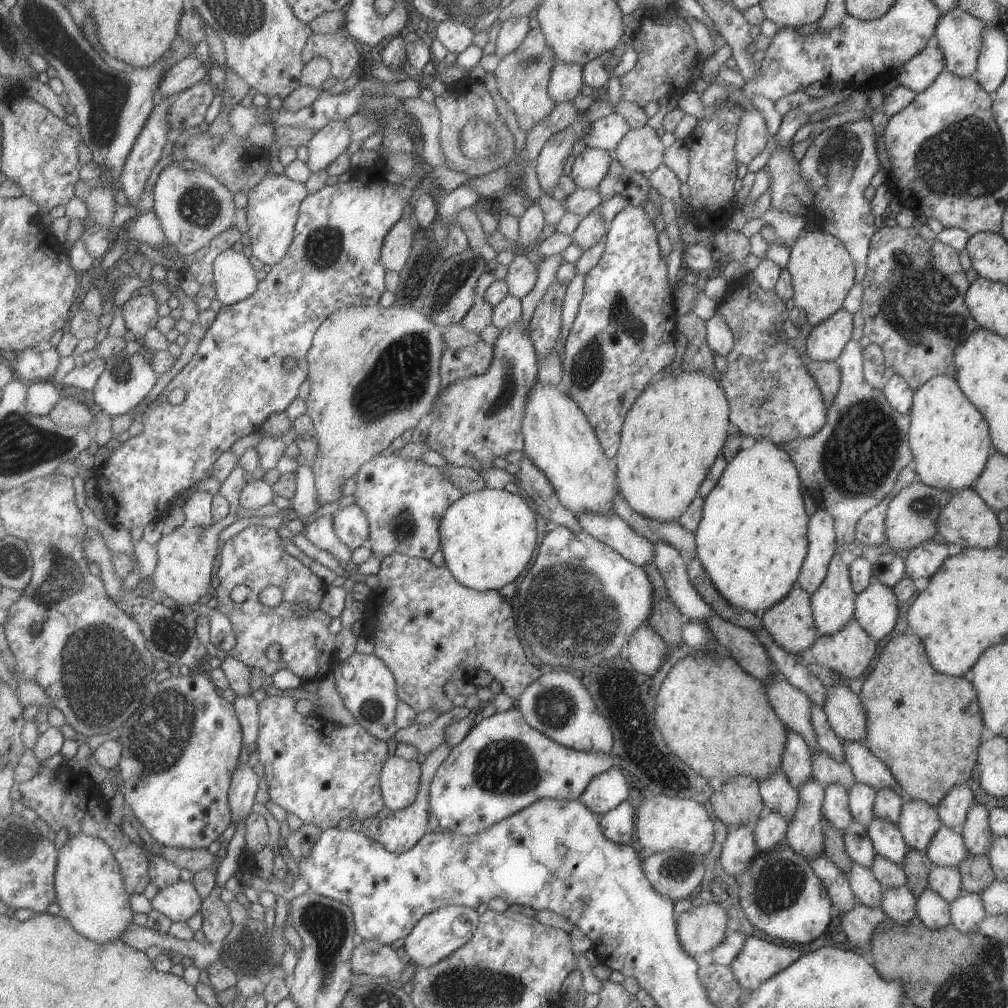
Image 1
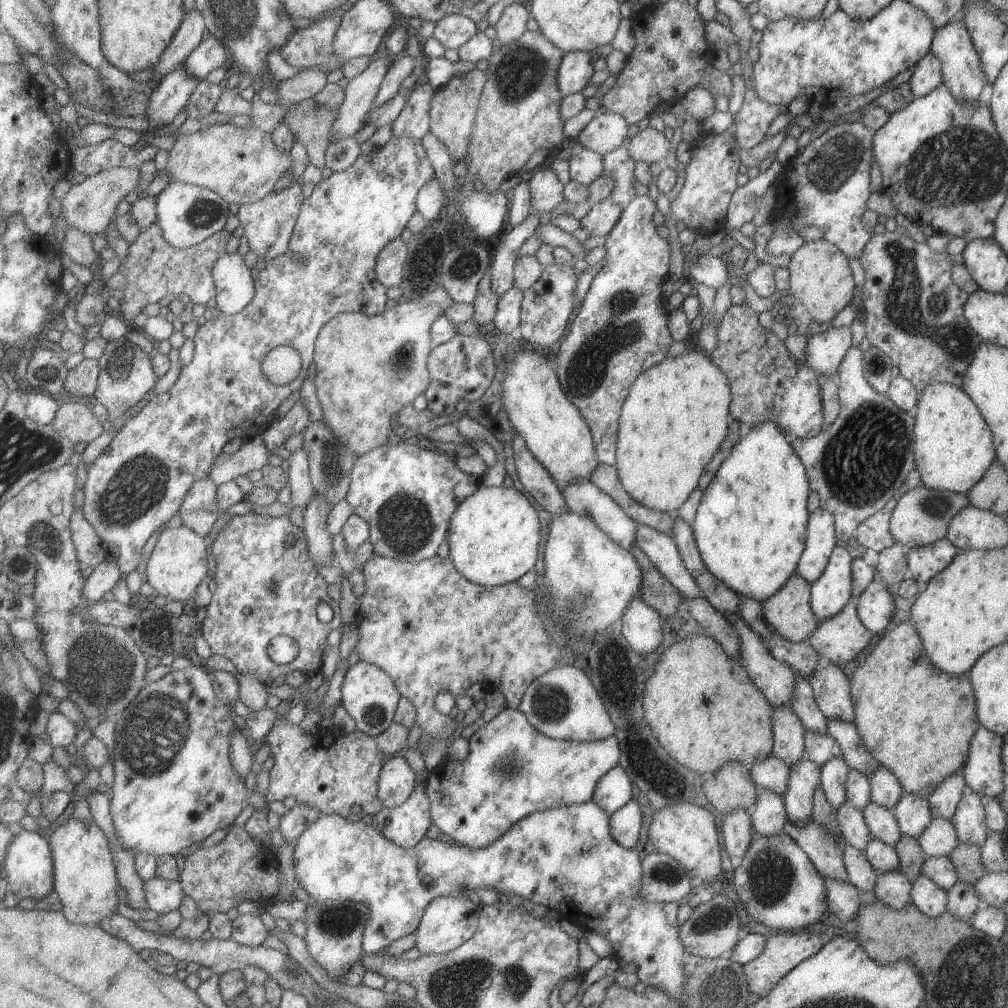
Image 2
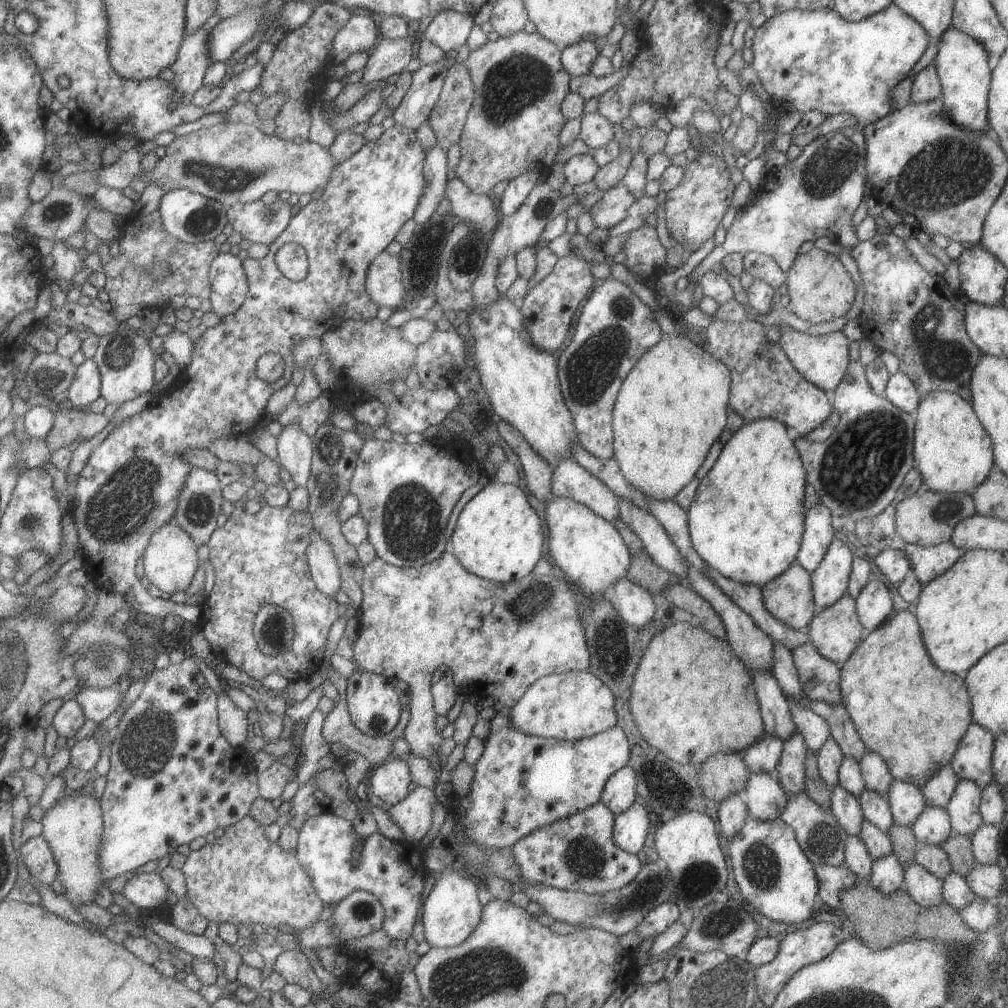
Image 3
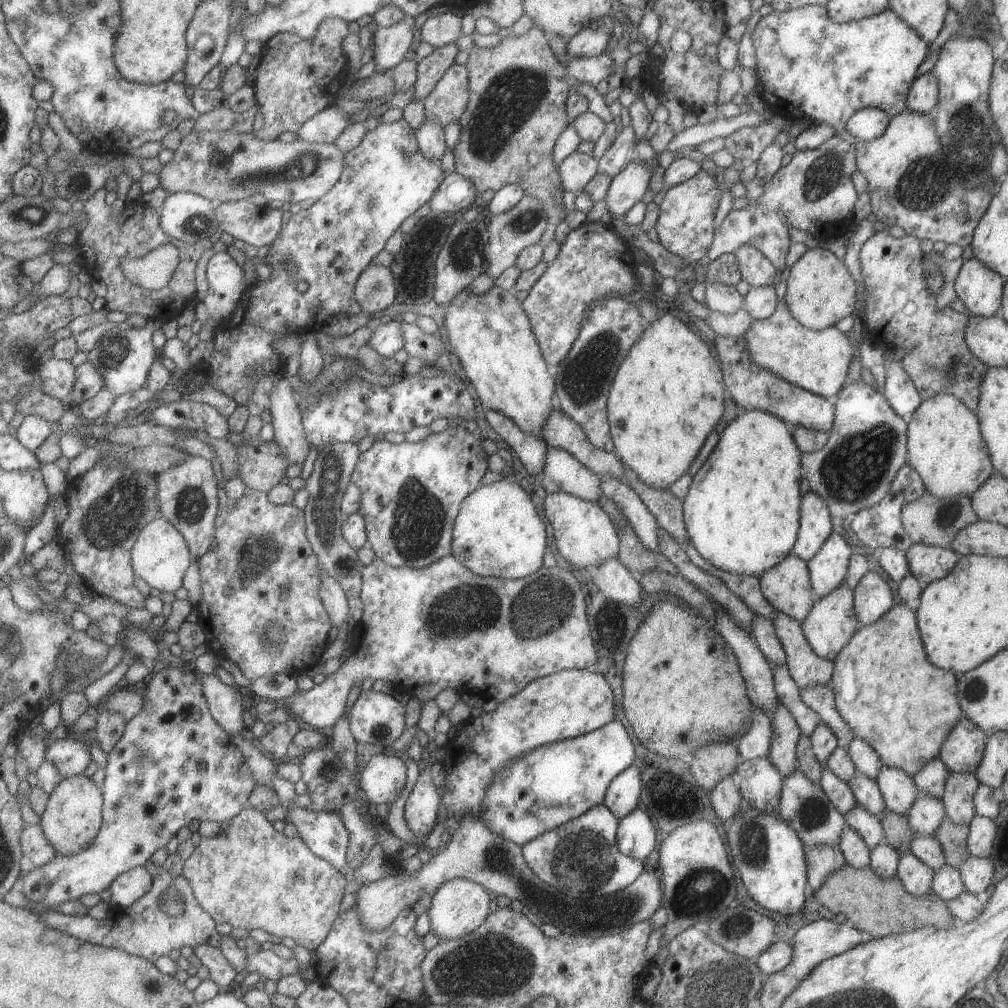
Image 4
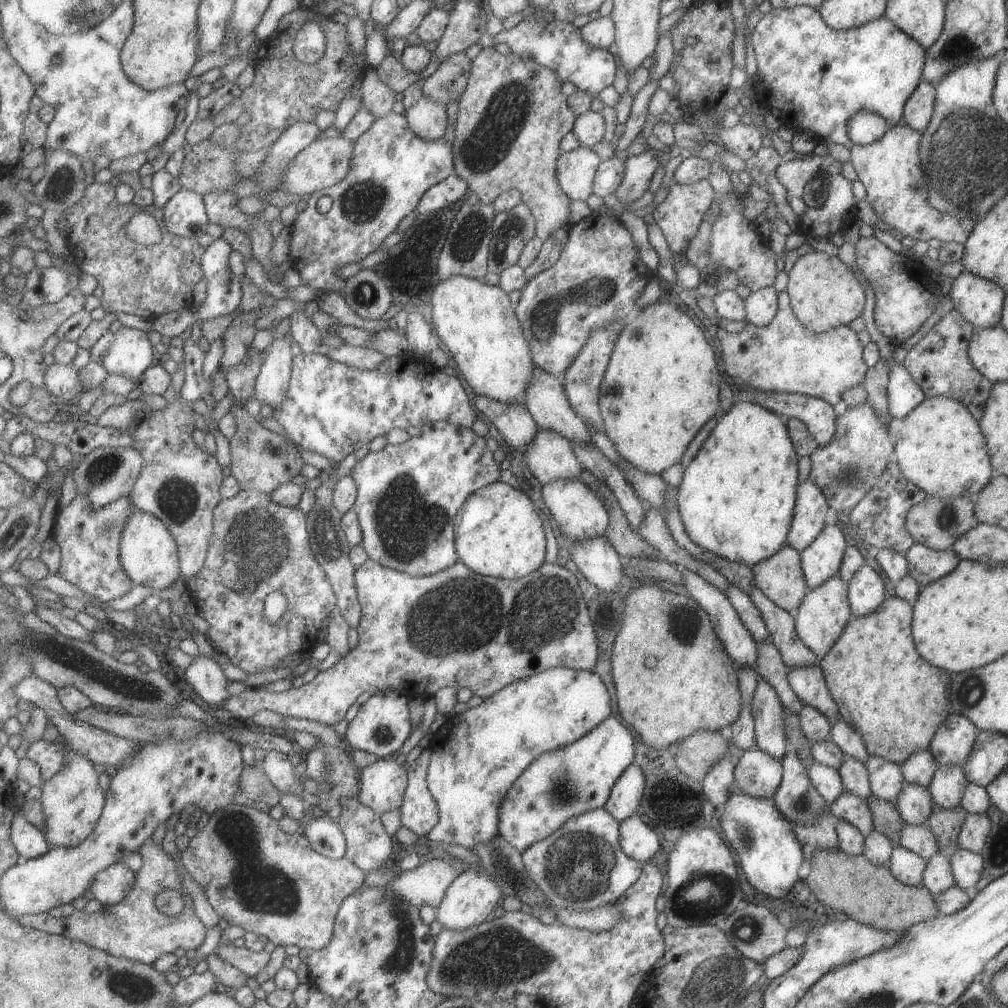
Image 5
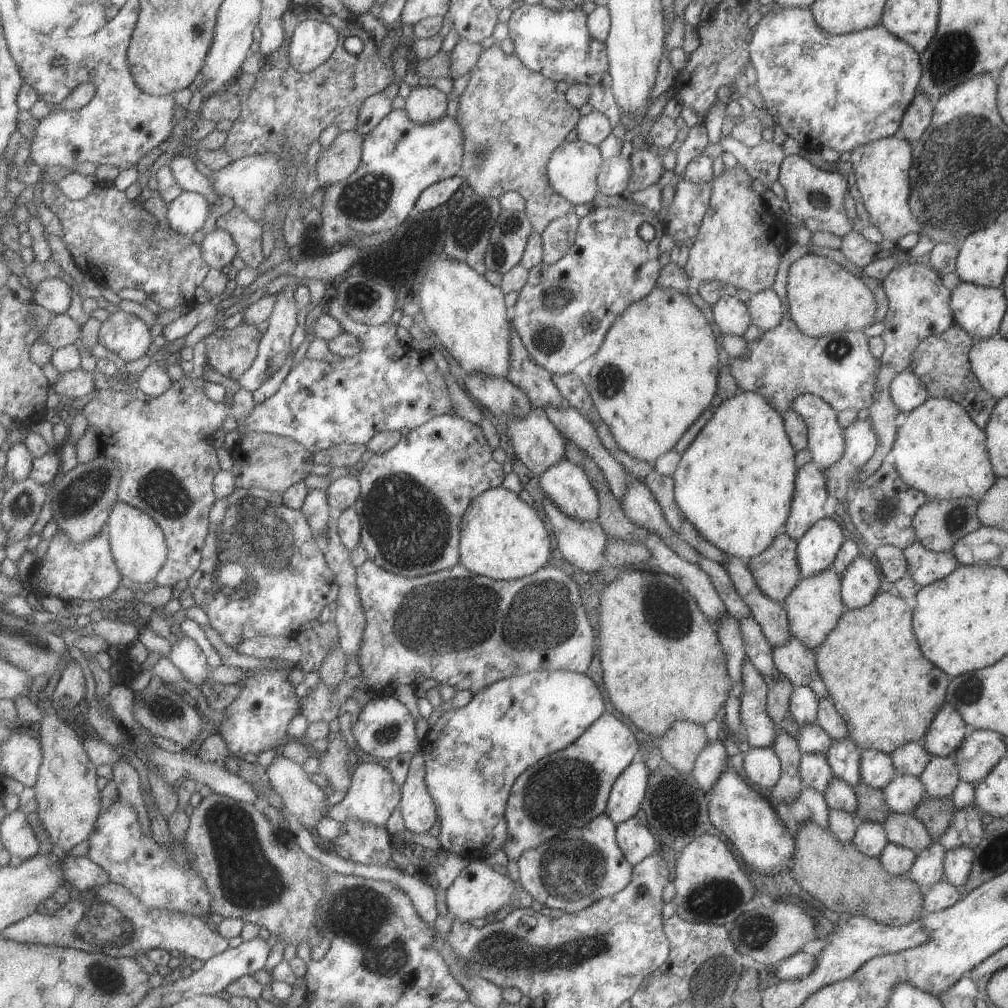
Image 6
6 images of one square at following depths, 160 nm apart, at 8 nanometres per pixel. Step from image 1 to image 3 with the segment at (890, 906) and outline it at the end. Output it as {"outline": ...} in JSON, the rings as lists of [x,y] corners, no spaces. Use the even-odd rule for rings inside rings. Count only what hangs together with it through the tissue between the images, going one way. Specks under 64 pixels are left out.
{"outline":[[[891,853],[889,856],[875,859],[870,868],[871,874],[868,883],[881,892],[882,895],[891,896],[897,891],[903,890],[904,870],[895,856]]]}

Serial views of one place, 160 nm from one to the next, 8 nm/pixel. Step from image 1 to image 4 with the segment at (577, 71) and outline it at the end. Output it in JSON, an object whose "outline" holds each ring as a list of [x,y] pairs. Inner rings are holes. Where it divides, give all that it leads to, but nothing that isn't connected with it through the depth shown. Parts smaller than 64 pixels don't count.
{"outline":[[[599,24],[595,30],[583,27],[575,36],[565,41],[566,54],[570,57],[594,57],[605,50],[609,37],[605,26]]]}

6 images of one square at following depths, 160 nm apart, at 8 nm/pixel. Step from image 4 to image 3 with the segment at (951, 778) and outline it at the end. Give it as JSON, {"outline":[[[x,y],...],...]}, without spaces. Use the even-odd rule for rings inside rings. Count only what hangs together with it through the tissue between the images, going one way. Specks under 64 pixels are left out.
{"outline":[[[958,780],[945,808],[950,820],[952,834],[971,837],[983,824],[978,807],[980,791],[980,788],[973,781]]]}

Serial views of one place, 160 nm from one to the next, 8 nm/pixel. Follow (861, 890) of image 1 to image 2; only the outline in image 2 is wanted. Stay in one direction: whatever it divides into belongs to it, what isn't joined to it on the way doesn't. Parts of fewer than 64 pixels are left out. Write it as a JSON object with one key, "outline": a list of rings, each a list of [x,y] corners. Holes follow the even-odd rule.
{"outline":[[[845,844],[842,861],[849,883],[862,891],[873,891],[877,872],[866,859],[864,852]]]}

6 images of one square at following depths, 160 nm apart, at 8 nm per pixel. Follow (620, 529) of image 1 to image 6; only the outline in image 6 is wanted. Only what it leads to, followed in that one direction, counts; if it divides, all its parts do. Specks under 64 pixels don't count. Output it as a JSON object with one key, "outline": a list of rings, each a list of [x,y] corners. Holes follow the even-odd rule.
{"outline":[[[530,408],[528,415],[522,419],[503,419],[506,432],[511,440],[515,458],[521,461],[525,468],[539,476],[557,461],[565,459],[566,442],[564,436],[553,426],[542,408]]]}

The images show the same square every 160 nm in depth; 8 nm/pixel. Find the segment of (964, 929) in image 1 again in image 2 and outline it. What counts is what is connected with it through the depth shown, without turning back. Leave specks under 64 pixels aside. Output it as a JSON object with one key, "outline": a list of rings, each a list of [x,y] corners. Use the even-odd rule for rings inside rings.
{"outline":[[[959,880],[946,890],[946,899],[947,912],[966,922],[976,910],[987,906],[985,901],[978,898],[974,885]]]}

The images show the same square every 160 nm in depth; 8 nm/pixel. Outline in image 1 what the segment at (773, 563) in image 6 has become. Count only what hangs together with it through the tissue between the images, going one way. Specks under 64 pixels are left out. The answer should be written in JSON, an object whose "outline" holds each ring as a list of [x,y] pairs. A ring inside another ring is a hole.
{"outline":[[[795,585],[785,598],[775,603],[771,608],[759,614],[762,626],[785,652],[792,655],[808,655],[810,646],[815,642],[815,626],[810,607],[810,594]]]}

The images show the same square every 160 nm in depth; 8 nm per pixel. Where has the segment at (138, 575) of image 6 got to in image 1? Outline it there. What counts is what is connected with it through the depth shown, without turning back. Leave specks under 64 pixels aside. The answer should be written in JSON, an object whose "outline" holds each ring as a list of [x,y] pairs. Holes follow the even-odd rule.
{"outline":[[[182,524],[157,542],[158,565],[153,575],[154,587],[172,598],[177,604],[188,607],[204,602],[212,593],[213,577],[217,574],[219,556],[219,536],[225,526],[215,524],[213,528]]]}

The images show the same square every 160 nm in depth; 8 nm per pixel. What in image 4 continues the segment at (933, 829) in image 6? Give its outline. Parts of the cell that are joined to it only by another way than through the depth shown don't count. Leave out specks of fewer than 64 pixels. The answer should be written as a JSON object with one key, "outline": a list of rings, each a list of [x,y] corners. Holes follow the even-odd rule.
{"outline":[[[945,815],[943,822],[936,828],[933,836],[940,842],[944,862],[953,868],[969,857],[966,847],[968,825],[956,825]]]}

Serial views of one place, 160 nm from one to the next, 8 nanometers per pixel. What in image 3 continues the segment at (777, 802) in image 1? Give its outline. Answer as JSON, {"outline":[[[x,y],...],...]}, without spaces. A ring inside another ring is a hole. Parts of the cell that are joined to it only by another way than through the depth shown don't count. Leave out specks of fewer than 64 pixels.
{"outline":[[[765,734],[757,744],[743,750],[741,757],[750,773],[767,773],[777,781],[781,751],[782,740]]]}

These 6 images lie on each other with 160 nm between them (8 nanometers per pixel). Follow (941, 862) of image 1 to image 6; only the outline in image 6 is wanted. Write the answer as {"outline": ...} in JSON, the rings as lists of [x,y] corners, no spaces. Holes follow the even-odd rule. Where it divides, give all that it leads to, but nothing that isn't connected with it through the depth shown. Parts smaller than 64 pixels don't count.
{"outline":[[[895,775],[882,790],[885,804],[894,813],[912,813],[925,798],[923,783],[915,775]]]}

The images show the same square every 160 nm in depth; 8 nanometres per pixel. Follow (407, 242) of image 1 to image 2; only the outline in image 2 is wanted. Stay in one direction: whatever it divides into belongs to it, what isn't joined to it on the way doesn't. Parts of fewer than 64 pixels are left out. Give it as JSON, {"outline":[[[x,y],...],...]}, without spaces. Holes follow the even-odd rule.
{"outline":[[[401,237],[390,240],[376,256],[376,279],[386,289],[401,282],[406,256],[406,241]]]}

